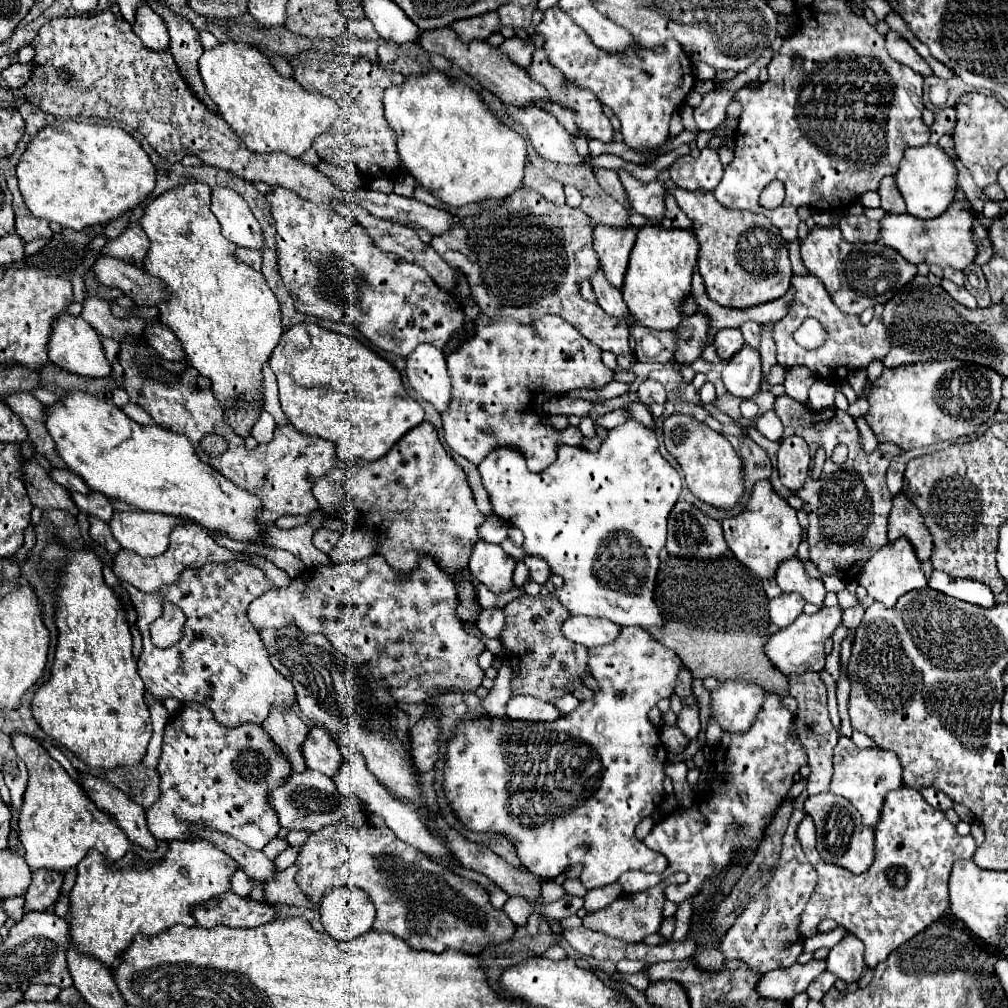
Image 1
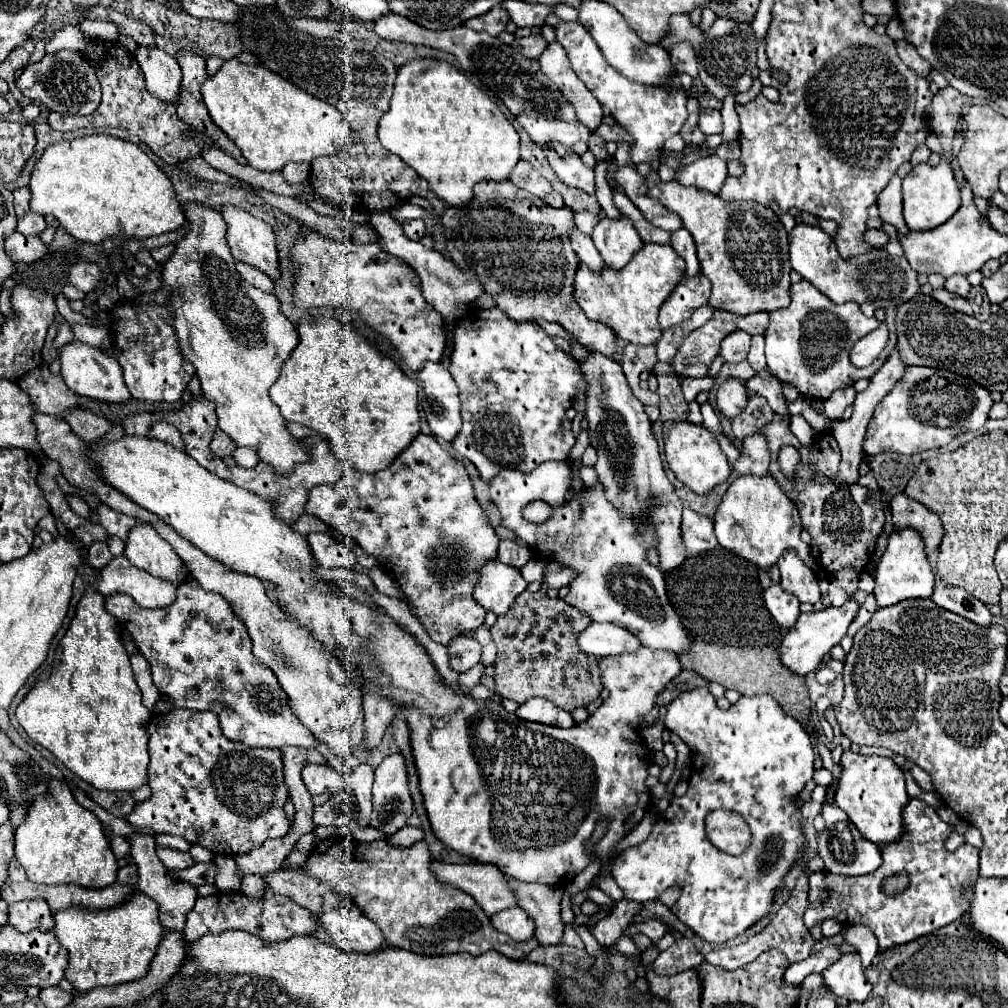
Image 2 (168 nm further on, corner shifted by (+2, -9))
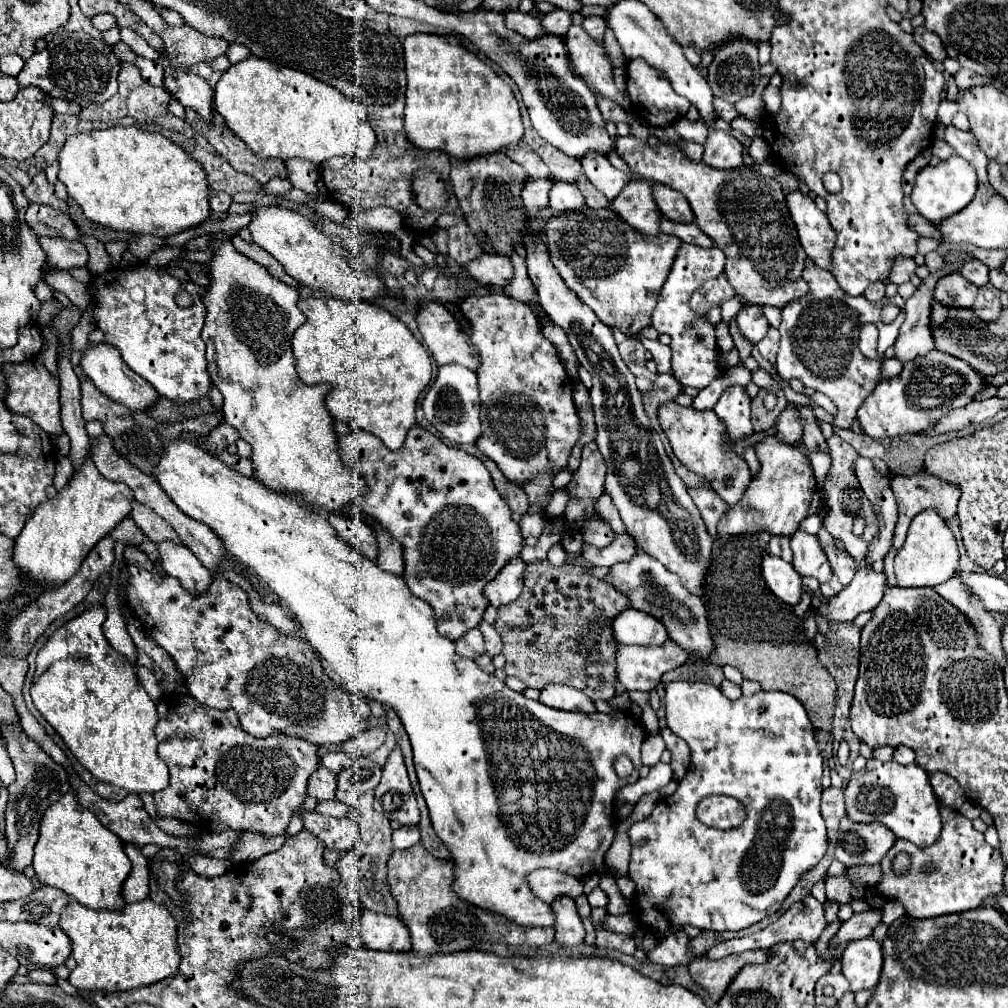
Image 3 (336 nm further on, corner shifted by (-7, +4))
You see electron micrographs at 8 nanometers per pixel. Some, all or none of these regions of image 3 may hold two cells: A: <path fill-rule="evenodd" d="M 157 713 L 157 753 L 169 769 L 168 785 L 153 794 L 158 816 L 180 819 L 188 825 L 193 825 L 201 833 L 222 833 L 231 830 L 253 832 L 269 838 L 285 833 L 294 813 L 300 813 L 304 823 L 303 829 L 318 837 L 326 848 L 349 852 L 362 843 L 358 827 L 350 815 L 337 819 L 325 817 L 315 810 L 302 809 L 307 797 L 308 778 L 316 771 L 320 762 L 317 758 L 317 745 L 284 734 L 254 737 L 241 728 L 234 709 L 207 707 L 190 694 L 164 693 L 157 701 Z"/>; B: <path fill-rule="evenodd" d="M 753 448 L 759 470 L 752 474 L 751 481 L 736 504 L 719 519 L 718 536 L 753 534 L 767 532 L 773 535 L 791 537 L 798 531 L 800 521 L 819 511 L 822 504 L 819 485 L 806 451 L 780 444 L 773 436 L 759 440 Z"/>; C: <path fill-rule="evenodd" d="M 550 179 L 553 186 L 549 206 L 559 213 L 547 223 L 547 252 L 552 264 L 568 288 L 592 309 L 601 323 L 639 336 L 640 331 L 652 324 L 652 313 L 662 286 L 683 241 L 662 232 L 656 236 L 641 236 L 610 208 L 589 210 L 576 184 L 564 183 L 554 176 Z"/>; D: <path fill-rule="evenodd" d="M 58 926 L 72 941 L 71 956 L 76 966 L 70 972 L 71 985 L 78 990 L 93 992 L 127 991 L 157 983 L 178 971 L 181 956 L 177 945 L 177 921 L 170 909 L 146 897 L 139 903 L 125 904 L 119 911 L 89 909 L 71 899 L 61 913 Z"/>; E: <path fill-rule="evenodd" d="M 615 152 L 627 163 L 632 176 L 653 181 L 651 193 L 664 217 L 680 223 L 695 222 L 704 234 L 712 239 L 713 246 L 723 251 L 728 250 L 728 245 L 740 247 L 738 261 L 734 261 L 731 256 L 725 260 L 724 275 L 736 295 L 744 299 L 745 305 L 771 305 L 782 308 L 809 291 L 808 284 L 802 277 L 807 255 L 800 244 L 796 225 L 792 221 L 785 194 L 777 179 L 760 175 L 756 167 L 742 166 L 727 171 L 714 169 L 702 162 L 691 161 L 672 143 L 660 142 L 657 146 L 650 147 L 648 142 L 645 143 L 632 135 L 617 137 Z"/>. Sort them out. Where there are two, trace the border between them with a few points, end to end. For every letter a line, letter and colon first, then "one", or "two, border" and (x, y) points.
A: one
B: one
C: two, border (589, 211), (561, 212), (559, 214)
D: one
E: two, border (653, 183), (660, 182), (675, 188), (687, 201), (695, 221)

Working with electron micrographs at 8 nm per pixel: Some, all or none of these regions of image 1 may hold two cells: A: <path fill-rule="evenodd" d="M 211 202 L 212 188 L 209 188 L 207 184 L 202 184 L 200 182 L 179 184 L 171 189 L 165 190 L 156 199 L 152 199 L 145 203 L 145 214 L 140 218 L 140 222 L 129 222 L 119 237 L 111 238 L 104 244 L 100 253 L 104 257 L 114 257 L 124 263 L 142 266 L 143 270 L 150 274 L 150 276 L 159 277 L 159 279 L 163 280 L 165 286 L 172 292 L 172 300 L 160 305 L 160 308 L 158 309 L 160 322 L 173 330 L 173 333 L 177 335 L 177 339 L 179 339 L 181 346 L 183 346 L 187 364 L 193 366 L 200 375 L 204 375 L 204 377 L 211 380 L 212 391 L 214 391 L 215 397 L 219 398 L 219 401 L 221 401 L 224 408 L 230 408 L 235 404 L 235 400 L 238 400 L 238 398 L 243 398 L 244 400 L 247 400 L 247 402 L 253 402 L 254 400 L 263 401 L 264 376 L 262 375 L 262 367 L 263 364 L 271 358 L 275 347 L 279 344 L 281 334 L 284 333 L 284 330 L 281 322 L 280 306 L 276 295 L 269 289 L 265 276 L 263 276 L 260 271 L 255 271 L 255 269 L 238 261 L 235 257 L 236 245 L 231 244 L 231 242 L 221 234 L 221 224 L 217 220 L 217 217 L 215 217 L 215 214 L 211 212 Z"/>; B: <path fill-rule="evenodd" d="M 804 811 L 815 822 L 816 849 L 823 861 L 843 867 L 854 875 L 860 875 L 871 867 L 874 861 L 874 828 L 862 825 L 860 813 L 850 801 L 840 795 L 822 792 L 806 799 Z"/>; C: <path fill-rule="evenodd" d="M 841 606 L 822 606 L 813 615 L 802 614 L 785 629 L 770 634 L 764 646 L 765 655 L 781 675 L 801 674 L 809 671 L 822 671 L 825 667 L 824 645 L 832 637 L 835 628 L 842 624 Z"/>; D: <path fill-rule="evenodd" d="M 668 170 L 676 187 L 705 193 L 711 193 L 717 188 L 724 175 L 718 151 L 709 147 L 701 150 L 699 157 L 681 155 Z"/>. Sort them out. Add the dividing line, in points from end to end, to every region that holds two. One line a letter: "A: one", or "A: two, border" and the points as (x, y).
A: two, border (140, 222), (140, 227), (149, 242), (142, 265)
B: one
C: one
D: one

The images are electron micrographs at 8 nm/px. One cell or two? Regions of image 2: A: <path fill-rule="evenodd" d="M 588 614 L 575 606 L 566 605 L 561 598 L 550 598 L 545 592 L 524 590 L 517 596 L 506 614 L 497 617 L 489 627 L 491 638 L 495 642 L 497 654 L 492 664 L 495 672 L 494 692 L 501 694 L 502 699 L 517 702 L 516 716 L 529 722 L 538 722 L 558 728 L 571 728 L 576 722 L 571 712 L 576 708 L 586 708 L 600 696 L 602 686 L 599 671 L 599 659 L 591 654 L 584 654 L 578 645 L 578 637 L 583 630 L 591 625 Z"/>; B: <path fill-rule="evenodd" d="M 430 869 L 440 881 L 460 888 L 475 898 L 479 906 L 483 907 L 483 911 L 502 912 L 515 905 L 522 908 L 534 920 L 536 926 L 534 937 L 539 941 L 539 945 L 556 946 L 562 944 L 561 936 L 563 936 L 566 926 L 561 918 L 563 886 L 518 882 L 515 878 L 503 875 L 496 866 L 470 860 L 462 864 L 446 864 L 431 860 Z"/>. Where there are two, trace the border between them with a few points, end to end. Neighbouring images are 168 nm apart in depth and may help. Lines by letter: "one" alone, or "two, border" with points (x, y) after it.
A: two, border (520, 704), (530, 697), (540, 696), (550, 699), (560, 708), (570, 712)
B: two, border (506, 876), (516, 898), (516, 904)

